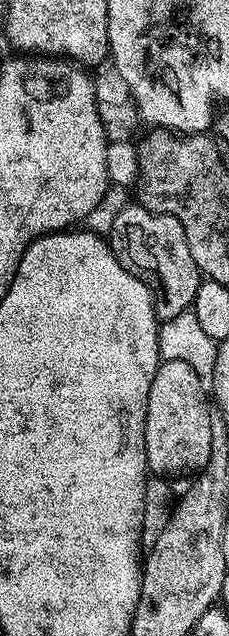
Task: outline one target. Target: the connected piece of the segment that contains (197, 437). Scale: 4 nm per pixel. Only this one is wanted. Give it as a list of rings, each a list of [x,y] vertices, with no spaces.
[[[162,361],[152,387],[149,388],[148,411],[145,413],[145,449],[147,470],[163,477],[194,475],[209,461],[212,449],[209,402],[202,398],[203,381],[194,369],[180,361]]]

